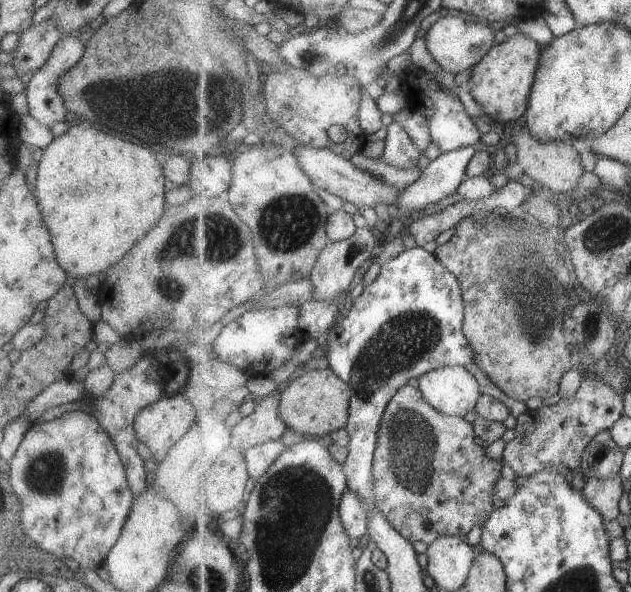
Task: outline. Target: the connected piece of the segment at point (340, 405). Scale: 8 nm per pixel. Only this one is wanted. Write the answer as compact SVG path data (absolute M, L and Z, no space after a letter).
M331 366L313 369L292 381L281 394L281 415L290 429L303 436L323 438L349 425L352 387Z

